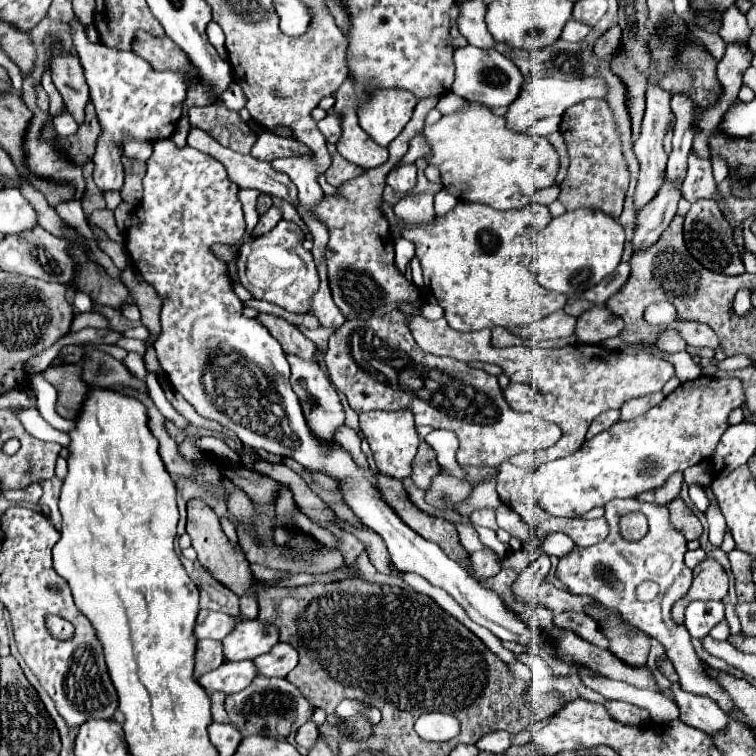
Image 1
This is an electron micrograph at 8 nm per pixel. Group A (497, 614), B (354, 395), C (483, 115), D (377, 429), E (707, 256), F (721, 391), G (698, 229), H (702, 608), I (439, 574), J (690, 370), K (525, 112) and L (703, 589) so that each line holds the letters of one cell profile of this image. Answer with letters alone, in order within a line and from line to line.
A I
B
C
D
E G
F
H
J
K
L

